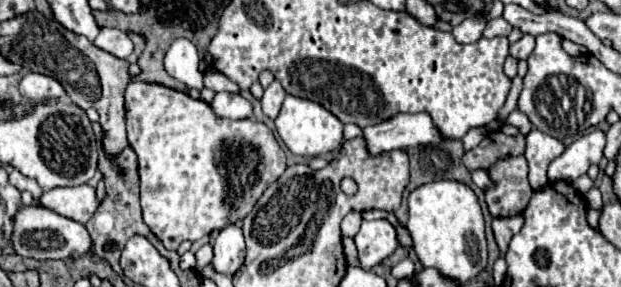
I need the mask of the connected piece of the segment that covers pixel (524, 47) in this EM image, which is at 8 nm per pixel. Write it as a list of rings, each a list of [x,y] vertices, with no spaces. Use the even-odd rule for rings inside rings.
[[[523,34],[521,40],[517,40],[515,44],[511,44],[509,54],[515,56],[515,58],[519,58],[519,60],[523,60],[523,58],[527,58],[533,52],[533,48],[535,48],[535,36]]]

